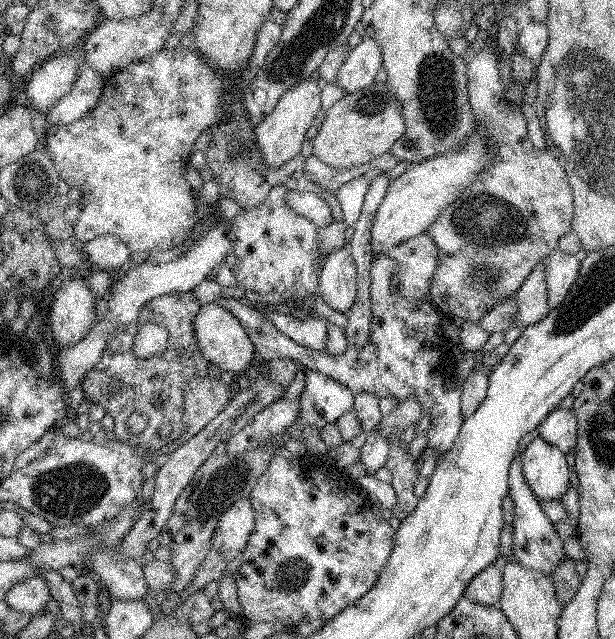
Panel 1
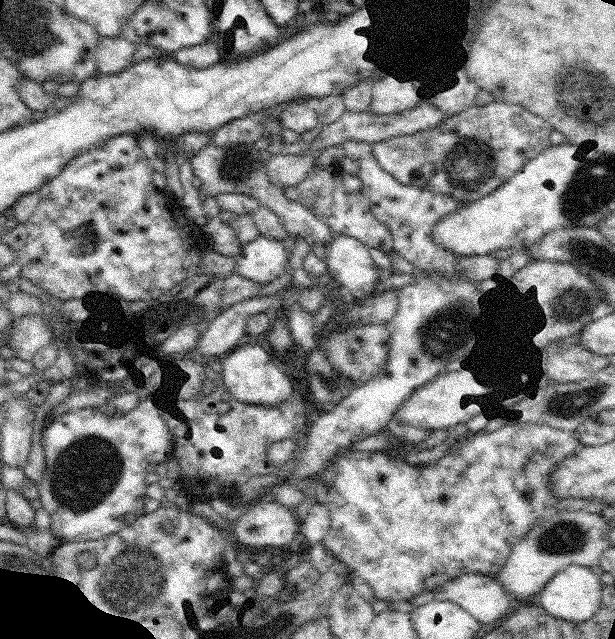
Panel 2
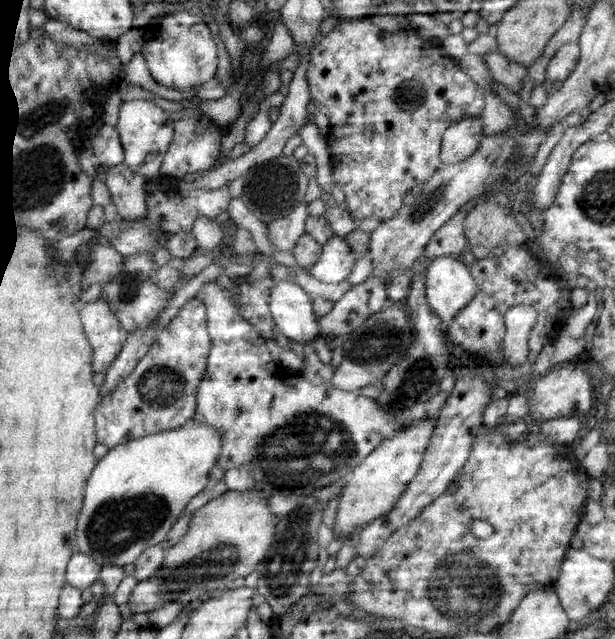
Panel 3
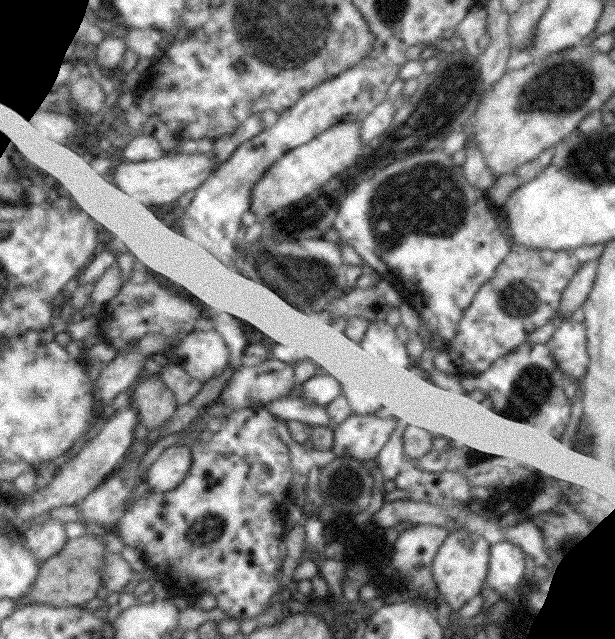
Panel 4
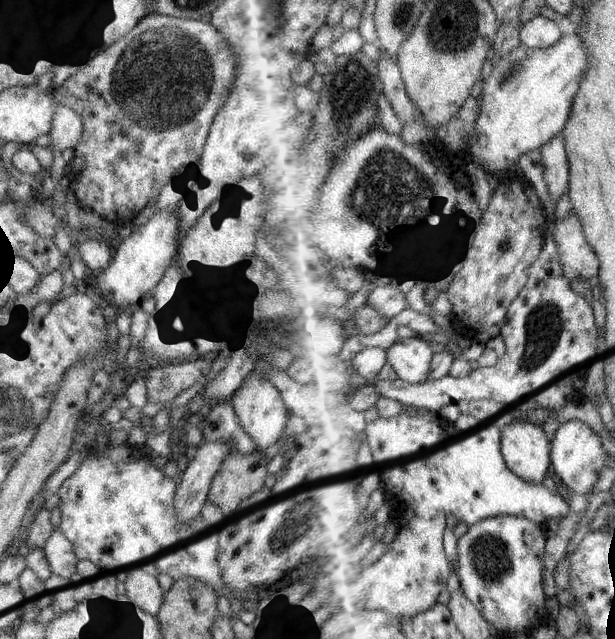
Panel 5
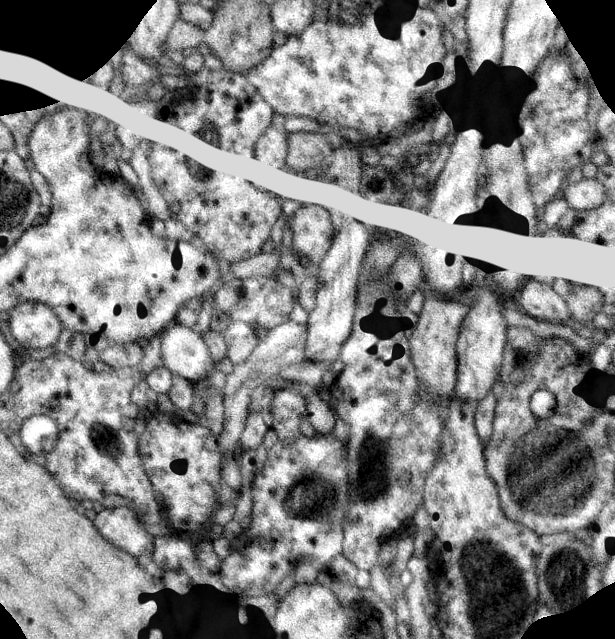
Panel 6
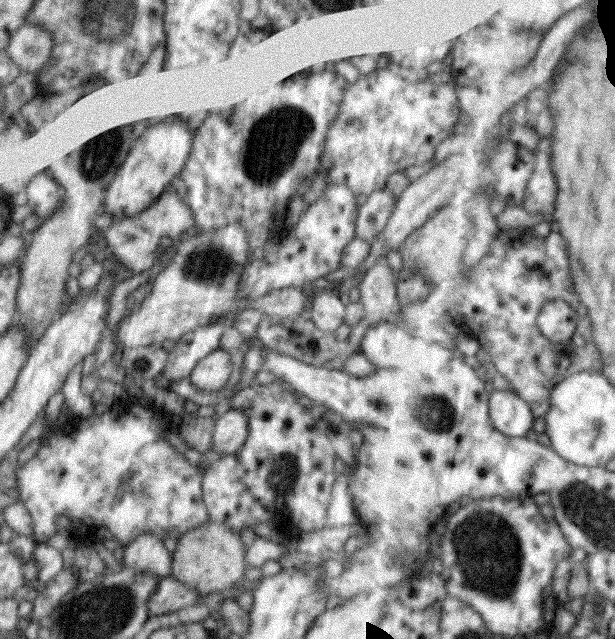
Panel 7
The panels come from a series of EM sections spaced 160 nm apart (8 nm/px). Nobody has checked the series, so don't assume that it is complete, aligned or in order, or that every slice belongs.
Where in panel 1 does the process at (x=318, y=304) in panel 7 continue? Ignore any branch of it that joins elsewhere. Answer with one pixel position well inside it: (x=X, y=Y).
(x=324, y=400)

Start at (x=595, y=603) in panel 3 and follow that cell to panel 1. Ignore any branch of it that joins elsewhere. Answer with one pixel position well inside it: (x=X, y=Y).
(x=53, y=82)

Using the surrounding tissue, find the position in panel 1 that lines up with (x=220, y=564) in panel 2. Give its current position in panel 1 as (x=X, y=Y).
(x=33, y=337)

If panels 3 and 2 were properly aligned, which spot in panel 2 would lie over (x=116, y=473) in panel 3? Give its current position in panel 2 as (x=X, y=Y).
(x=562, y=160)

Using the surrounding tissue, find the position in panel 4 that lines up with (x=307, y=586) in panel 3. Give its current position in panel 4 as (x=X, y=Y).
(x=435, y=56)

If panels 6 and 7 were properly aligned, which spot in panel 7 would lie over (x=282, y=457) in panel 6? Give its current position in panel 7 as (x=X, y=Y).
(x=350, y=199)

